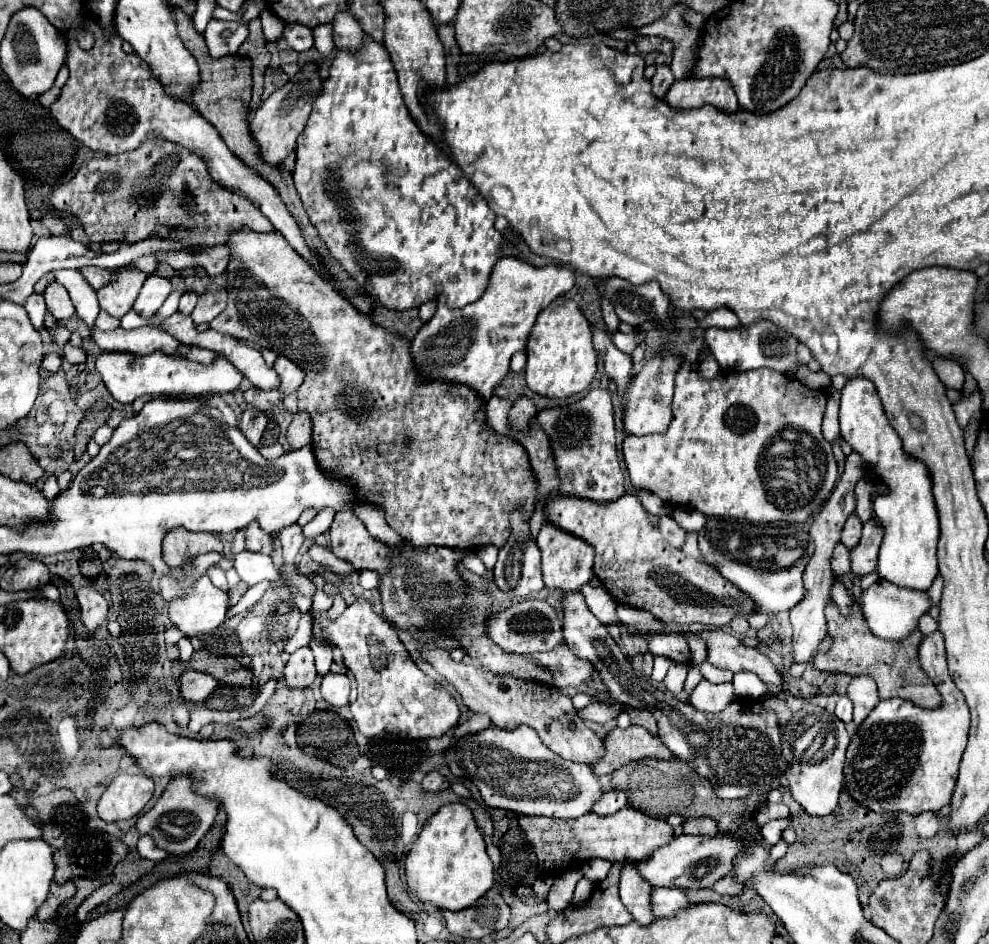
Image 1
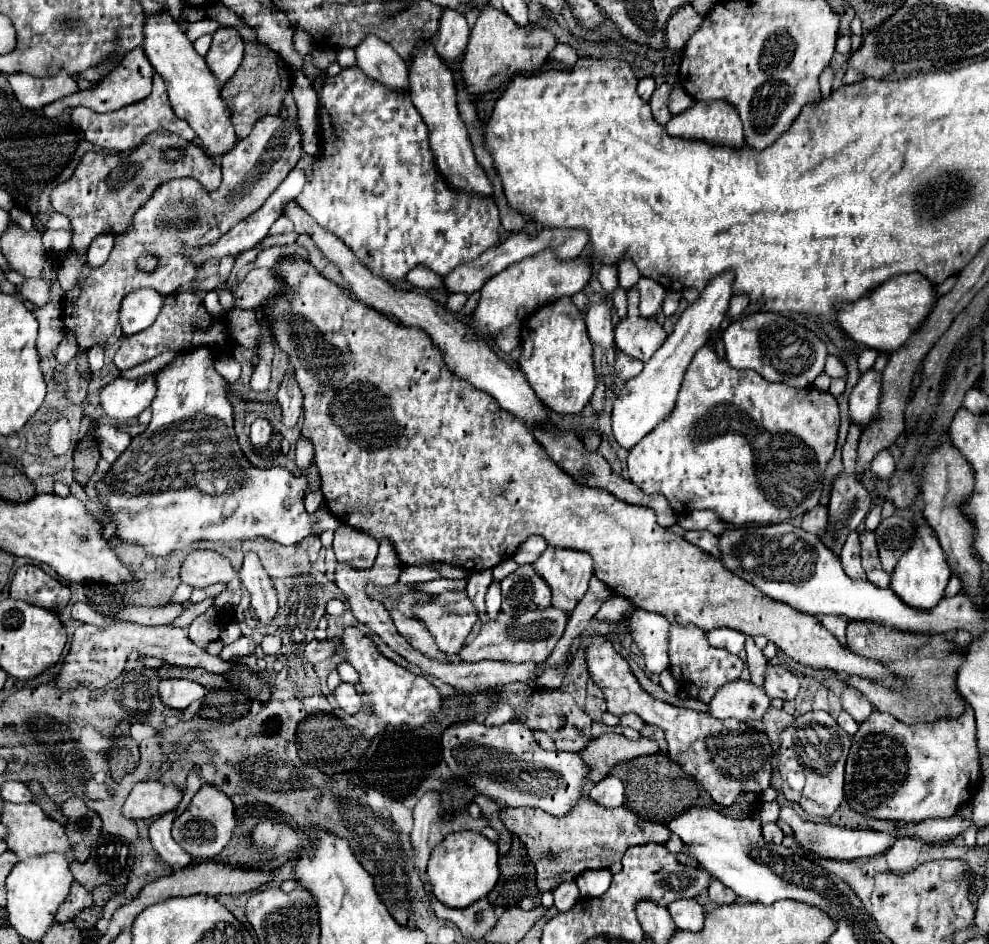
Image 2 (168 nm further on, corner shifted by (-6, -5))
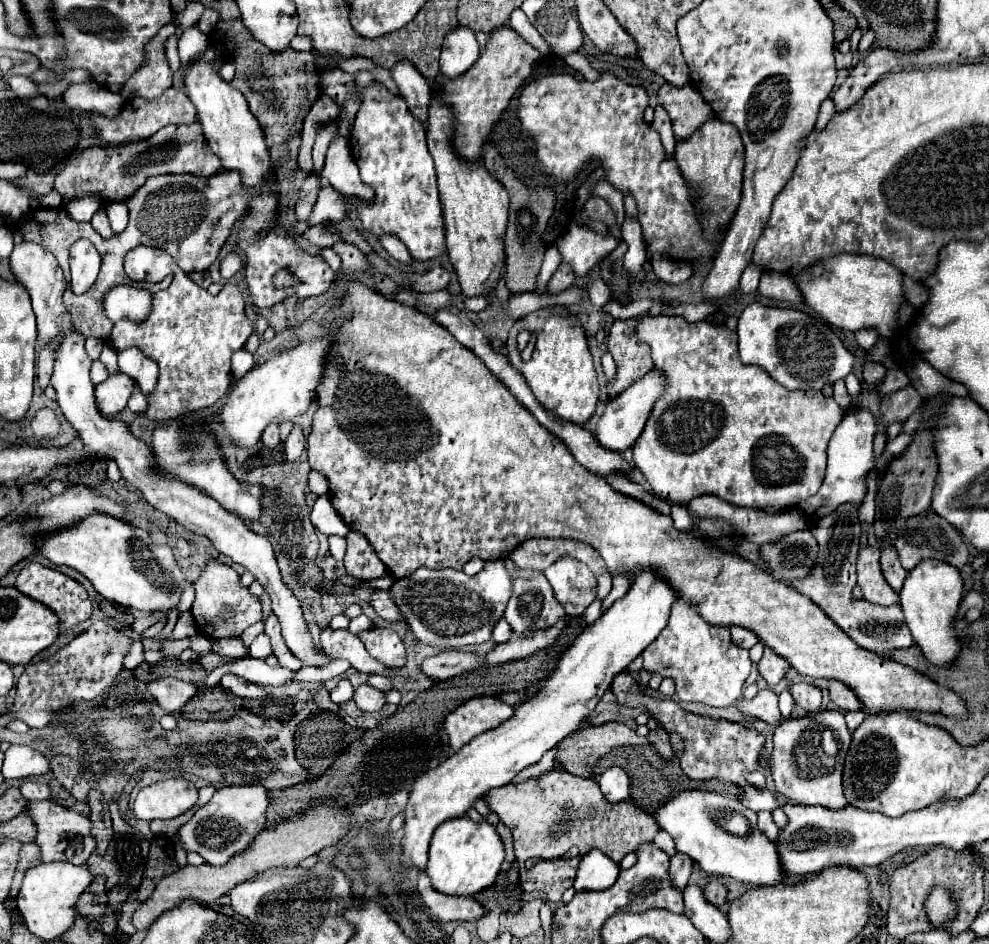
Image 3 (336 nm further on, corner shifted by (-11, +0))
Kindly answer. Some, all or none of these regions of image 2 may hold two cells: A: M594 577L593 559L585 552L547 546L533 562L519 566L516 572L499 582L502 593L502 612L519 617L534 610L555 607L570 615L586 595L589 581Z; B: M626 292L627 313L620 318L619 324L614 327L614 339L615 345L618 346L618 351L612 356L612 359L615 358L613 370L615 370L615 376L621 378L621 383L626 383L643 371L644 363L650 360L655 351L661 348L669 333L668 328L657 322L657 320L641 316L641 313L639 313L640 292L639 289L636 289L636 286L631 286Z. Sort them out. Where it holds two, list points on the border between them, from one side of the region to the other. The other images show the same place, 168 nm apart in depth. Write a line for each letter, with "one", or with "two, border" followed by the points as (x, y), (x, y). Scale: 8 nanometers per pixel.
A: two, border (529, 565), (548, 586), (551, 592), (552, 606)
B: two, border (618, 351), (621, 350), (644, 362)

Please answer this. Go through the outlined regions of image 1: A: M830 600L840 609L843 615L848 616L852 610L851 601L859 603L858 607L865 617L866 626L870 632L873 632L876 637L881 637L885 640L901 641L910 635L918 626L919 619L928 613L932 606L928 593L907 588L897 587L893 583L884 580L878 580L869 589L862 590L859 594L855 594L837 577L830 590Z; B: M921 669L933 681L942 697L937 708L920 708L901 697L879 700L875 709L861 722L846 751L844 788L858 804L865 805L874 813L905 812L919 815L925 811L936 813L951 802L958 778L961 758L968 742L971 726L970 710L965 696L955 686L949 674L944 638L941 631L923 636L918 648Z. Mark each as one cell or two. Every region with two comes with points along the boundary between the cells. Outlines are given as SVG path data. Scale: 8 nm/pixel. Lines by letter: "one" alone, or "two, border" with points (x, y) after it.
A: one
B: one

